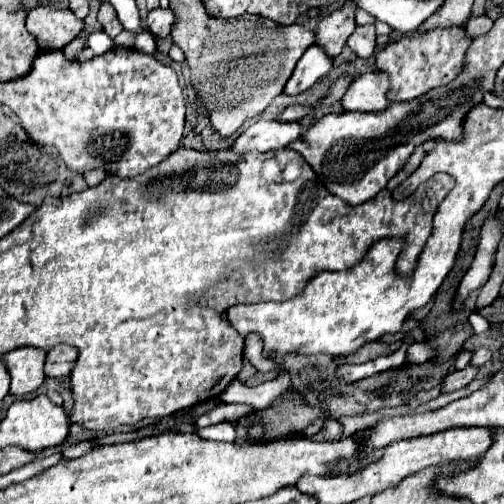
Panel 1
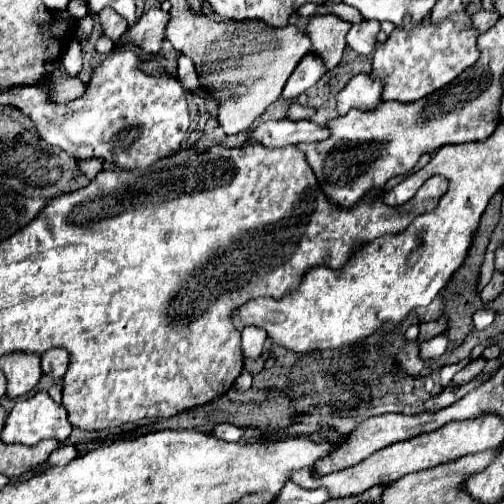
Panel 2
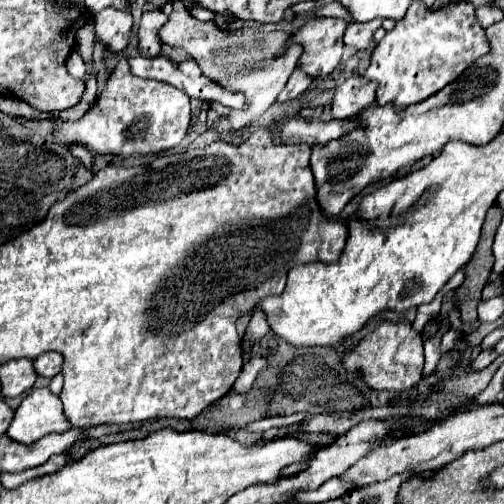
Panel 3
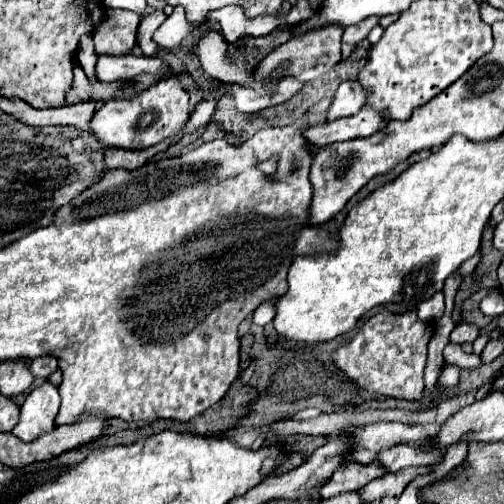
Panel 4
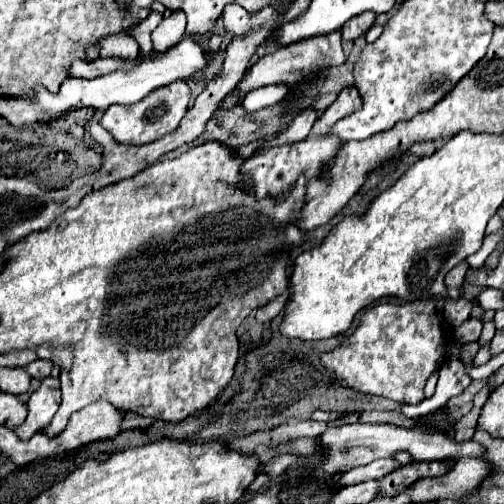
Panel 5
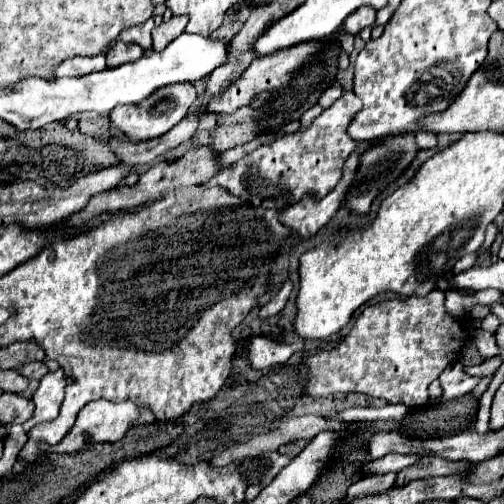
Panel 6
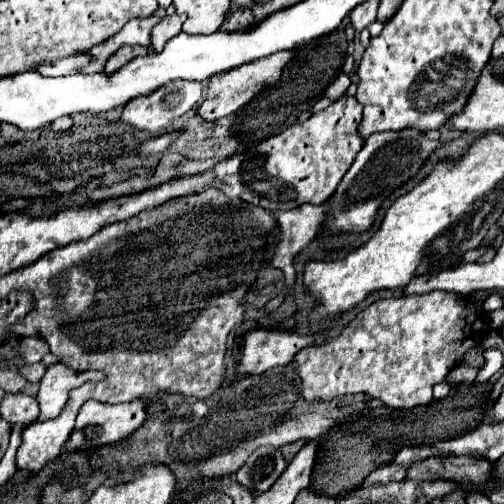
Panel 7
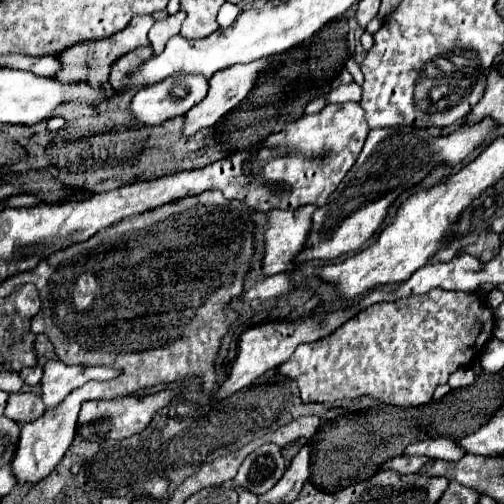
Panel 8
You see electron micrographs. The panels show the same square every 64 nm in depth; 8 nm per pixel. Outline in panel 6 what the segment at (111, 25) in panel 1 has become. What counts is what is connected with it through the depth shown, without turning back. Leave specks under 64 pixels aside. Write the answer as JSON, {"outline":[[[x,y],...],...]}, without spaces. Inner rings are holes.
{"outline":[[[118,44],[112,52],[114,52],[114,56],[106,54],[106,60],[108,60],[106,66],[108,68],[116,68],[116,66],[120,66],[120,64],[124,64],[128,60],[136,60],[136,58],[140,58],[144,54],[144,50],[140,46],[136,46],[136,44]]]}

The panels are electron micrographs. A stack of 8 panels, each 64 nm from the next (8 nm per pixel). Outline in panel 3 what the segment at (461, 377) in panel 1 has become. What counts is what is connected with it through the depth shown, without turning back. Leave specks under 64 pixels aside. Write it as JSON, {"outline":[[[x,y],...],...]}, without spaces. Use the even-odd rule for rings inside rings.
{"outline":[[[494,348],[482,350],[482,352],[478,354],[478,358],[472,362],[472,368],[474,368],[474,370],[482,370],[482,368],[486,368],[490,362],[494,362],[496,358],[498,358],[498,354],[494,352]]]}

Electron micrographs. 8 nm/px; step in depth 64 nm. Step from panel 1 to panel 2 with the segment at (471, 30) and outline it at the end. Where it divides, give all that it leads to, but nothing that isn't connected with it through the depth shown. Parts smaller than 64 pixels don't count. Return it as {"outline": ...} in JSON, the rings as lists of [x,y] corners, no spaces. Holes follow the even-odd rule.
{"outline":[[[478,10],[478,12],[472,16],[474,26],[478,28],[478,32],[486,32],[488,28],[492,28],[498,18],[500,18],[498,10]]]}

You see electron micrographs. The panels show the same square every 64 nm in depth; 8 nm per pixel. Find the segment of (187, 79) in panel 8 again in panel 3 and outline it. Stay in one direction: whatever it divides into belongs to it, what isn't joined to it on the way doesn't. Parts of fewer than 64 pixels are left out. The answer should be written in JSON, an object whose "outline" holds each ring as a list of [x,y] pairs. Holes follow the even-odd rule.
{"outline":[[[122,56],[112,70],[112,76],[106,80],[106,84],[100,90],[100,100],[90,108],[88,114],[84,114],[82,120],[78,122],[62,122],[62,120],[52,120],[58,130],[58,140],[62,144],[82,144],[90,148],[94,154],[100,156],[120,156],[120,158],[130,158],[130,156],[140,156],[148,152],[164,152],[180,144],[180,140],[186,136],[188,126],[190,126],[190,96],[168,82],[160,80],[144,80],[138,78],[130,72],[126,56]]]}

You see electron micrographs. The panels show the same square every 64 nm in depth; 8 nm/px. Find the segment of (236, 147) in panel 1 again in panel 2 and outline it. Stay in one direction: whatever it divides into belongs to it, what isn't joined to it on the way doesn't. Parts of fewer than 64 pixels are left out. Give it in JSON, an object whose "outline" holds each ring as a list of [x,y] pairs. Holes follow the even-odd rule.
{"outline":[[[270,120],[260,124],[248,134],[248,140],[258,140],[266,148],[282,148],[300,142],[320,142],[330,136],[326,124],[316,124],[312,120]]]}

